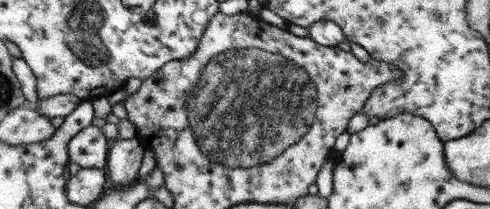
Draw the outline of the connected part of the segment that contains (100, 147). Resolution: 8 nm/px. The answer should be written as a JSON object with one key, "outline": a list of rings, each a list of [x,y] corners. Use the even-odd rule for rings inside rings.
{"outline":[[[89,125],[75,133],[67,141],[68,162],[81,168],[106,169],[107,150],[110,141],[101,133],[100,126]]]}

